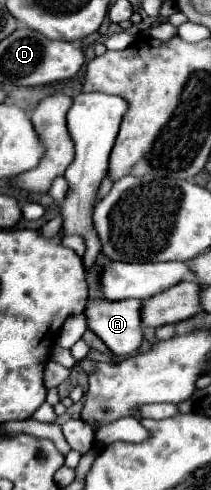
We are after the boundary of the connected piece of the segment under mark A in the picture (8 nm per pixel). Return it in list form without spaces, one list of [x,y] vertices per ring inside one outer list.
[[[91,298],[85,306],[87,328],[97,334],[105,346],[119,356],[135,352],[141,342],[141,300],[117,300]]]

